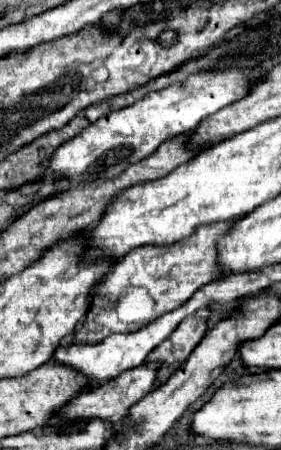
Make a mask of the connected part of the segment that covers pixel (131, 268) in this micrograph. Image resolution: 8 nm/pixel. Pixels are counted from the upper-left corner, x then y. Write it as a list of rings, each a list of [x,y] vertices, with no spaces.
[[[238,219],[200,225],[192,237],[186,241],[176,241],[172,245],[144,245],[140,249],[132,249],[132,253],[122,257],[112,267],[112,271],[94,287],[90,311],[86,313],[84,325],[74,333],[76,343],[100,343],[112,333],[138,331],[162,313],[174,311],[186,303],[202,285],[222,277],[216,243],[224,237],[224,233],[232,229],[236,221]]]

